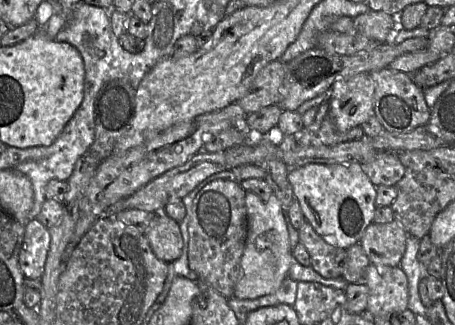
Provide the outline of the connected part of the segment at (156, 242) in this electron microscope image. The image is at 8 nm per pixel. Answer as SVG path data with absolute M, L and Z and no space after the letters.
M156 213L146 232L152 251L160 260L171 263L177 260L183 249L180 223L166 213Z

